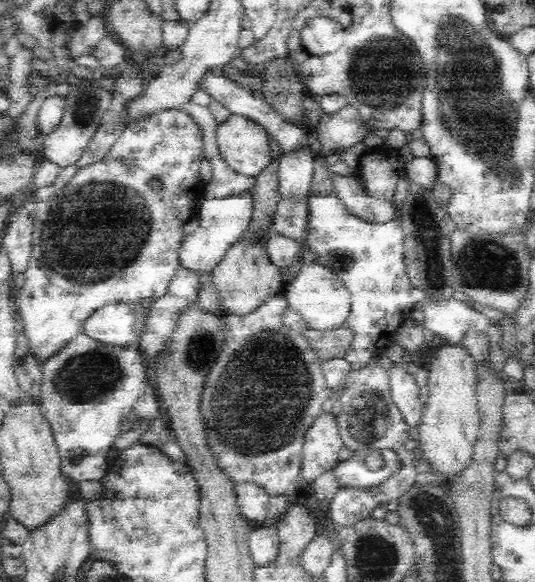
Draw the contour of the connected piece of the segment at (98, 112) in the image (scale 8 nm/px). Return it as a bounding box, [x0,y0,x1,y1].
[43,80,111,168]

